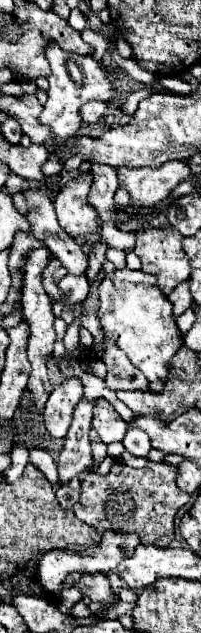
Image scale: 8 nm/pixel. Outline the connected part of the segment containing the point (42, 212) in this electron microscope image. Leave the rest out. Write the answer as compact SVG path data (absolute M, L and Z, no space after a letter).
M34 186L22 188L20 192L28 204L26 218L30 222L34 238L46 244L70 274L86 274L88 258L82 252L82 246L74 238L66 236L66 232L62 232L50 198L46 198Z

